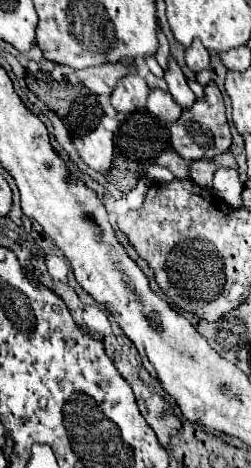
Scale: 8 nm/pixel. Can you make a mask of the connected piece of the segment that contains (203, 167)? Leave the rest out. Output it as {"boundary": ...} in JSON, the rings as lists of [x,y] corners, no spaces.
{"boundary":[[[197,160],[190,165],[190,179],[201,187],[211,188],[215,171],[213,161]]]}

